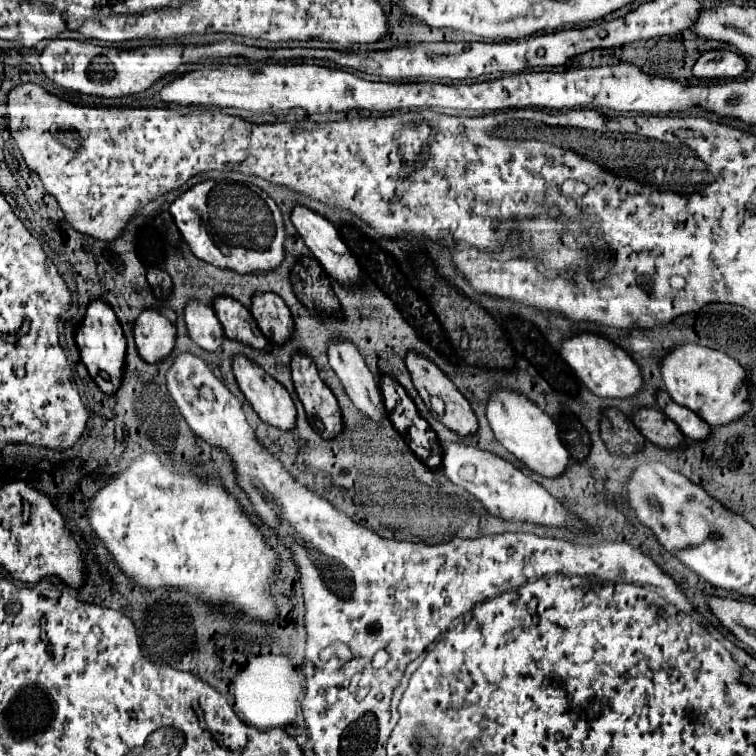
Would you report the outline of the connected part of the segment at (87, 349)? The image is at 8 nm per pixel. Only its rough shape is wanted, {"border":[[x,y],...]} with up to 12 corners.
{"border":[[106,300],[88,302],[74,332],[82,362],[112,394],[126,340]]}

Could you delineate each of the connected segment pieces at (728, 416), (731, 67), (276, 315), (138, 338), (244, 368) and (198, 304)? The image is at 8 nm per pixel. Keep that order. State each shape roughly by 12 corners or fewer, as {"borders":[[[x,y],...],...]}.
{"borders":[[[680,344],[658,360],[670,398],[710,426],[748,410],[746,372]],[[730,50],[704,52],[692,68],[694,78],[736,78],[746,60]],[[254,294],[250,312],[270,342],[292,334],[292,314],[278,294]],[[154,308],[134,322],[134,342],[146,362],[174,348],[174,324]],[[244,354],[232,370],[266,424],[288,430],[296,408],[288,390]],[[202,300],[184,306],[188,336],[214,352],[224,336],[214,310]]]}

